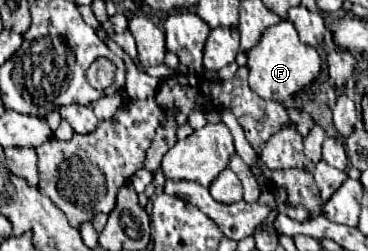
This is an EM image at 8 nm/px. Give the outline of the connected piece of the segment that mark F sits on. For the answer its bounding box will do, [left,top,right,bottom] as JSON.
[247,19,321,101]

